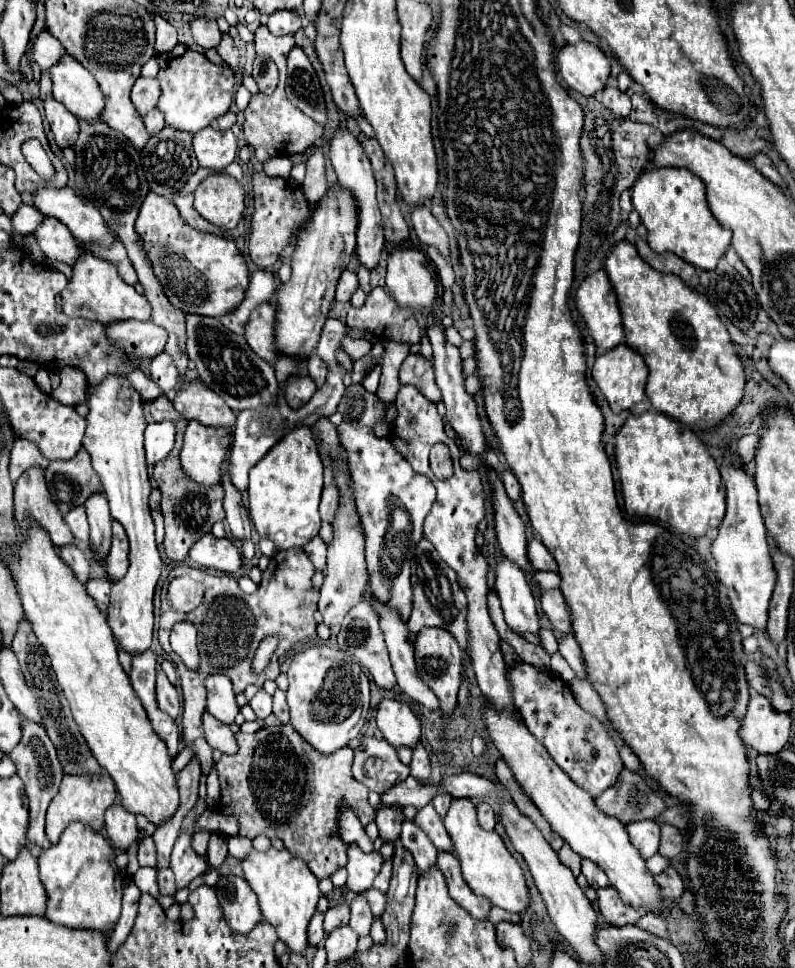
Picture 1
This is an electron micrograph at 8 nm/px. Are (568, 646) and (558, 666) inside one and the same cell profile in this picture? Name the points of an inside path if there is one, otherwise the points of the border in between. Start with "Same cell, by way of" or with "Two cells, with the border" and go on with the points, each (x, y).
Two cells, with the border (558, 651), (563, 655), (563, 658), (567, 660), (569, 666), (573, 669), (573, 672), (575, 673), (576, 677)

